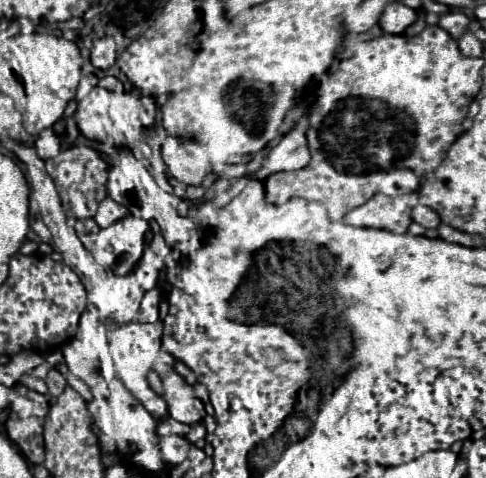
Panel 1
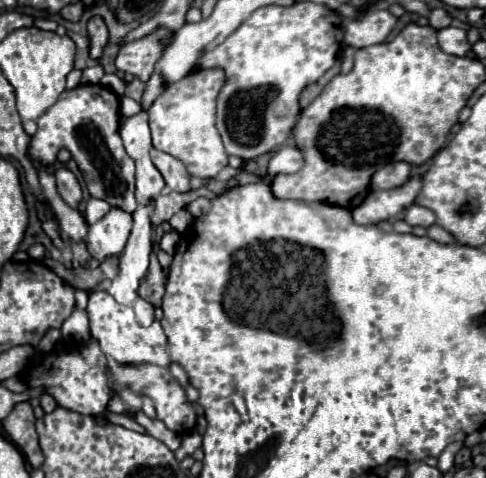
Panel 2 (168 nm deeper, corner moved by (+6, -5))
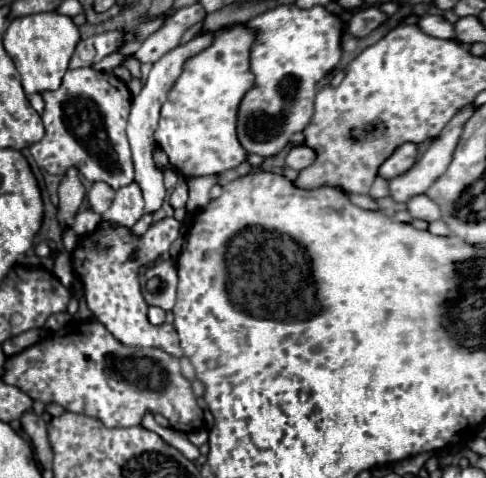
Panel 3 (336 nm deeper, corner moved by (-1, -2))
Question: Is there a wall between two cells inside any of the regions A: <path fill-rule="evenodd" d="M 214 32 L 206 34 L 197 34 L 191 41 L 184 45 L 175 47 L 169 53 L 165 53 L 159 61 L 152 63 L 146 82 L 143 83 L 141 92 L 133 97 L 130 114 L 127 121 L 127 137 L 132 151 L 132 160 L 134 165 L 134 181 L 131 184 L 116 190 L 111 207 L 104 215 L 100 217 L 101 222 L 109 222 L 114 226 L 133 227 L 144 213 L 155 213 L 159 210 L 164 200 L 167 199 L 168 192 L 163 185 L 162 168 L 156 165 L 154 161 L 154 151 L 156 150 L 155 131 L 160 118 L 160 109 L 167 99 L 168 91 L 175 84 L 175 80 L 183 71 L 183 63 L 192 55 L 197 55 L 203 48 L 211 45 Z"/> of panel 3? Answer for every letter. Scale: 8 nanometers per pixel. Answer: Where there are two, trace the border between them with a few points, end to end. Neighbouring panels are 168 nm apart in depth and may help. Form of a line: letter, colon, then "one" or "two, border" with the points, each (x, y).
A: two, border (134, 181), (138, 184), (141, 191), (144, 212)

